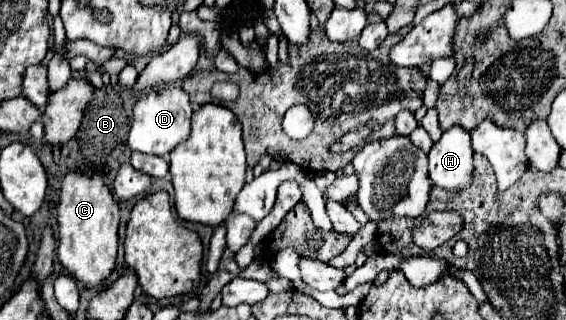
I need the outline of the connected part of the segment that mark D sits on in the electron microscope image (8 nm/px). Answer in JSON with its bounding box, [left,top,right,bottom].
[128,88,192,156]

